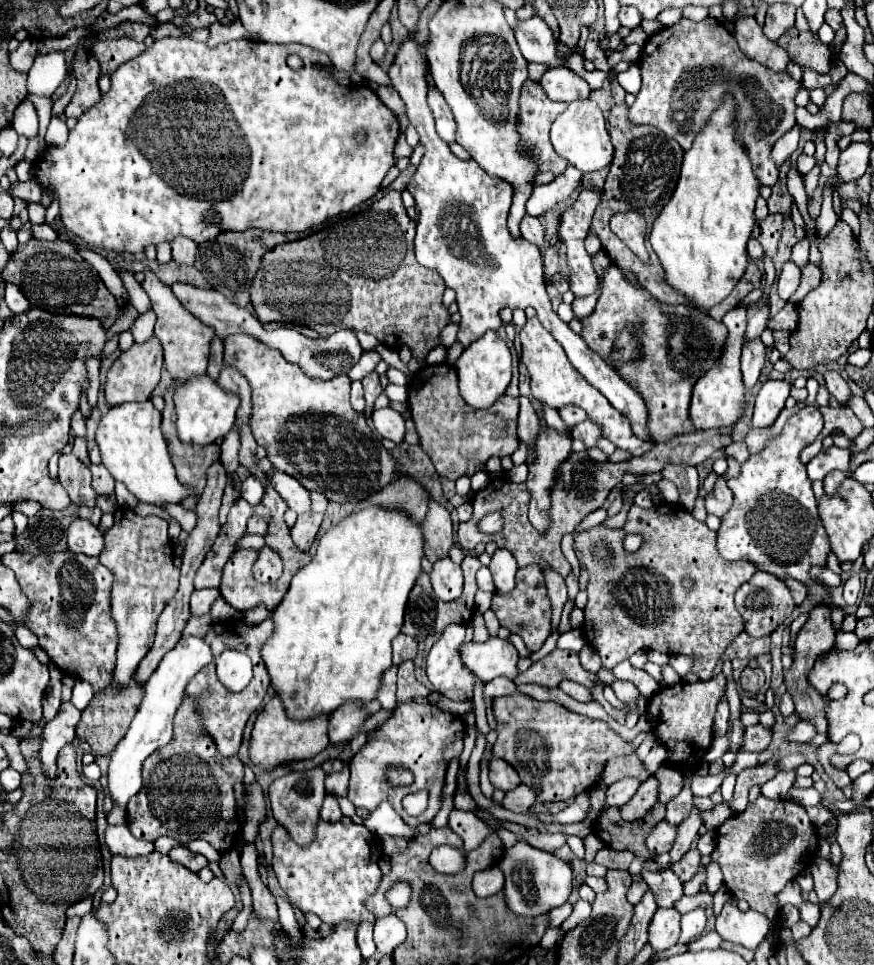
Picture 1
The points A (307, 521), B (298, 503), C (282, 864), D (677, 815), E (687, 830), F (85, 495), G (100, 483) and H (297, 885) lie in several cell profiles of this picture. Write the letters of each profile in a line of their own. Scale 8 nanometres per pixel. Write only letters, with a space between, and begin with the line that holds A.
A
B
C H
D
E
F
G

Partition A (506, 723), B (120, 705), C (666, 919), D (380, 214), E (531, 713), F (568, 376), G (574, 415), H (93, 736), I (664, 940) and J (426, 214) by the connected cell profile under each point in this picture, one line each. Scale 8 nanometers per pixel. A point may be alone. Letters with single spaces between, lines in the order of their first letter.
A E
B H
C I
D
F
G
J

